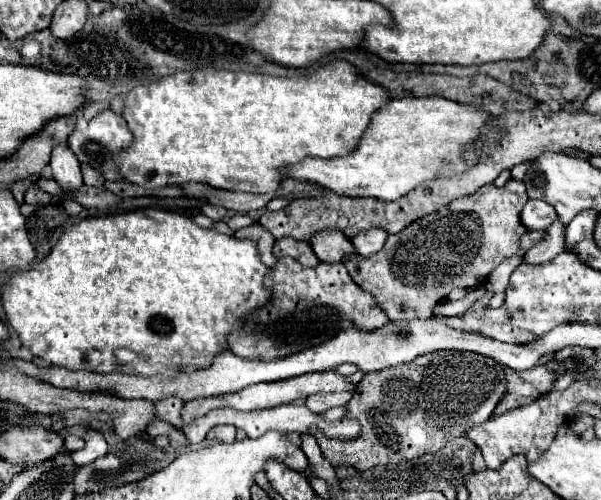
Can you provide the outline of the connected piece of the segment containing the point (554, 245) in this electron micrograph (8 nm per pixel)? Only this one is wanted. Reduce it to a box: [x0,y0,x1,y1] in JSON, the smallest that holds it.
[524,219,566,263]

